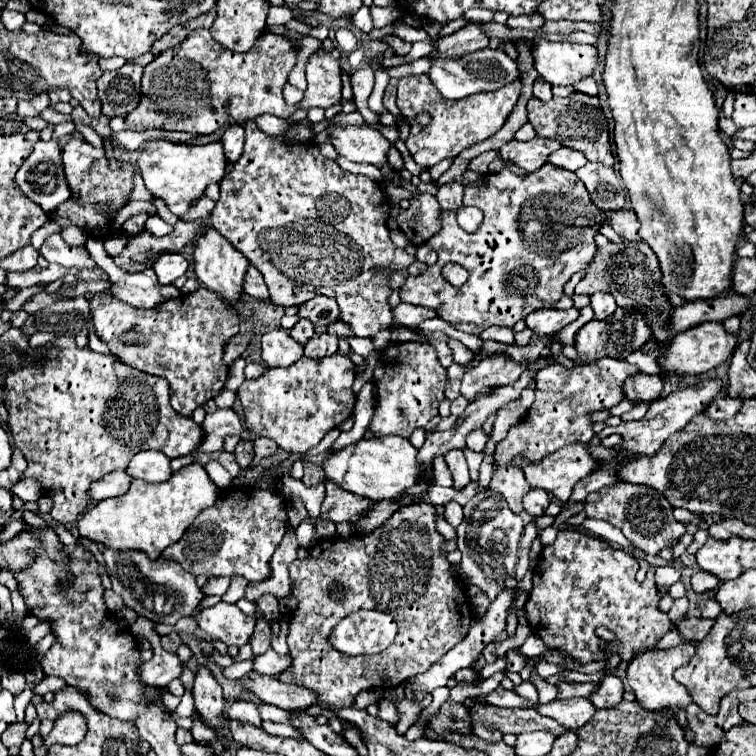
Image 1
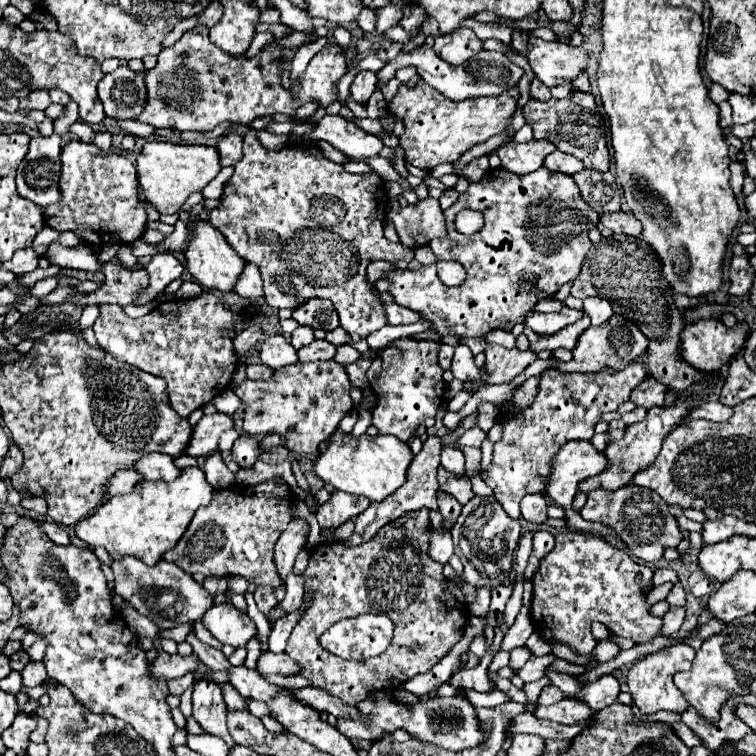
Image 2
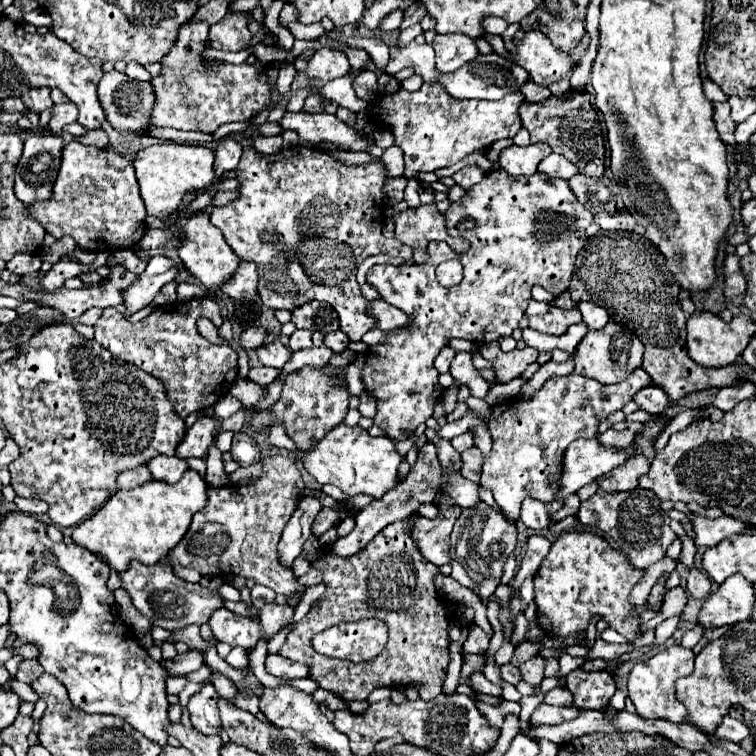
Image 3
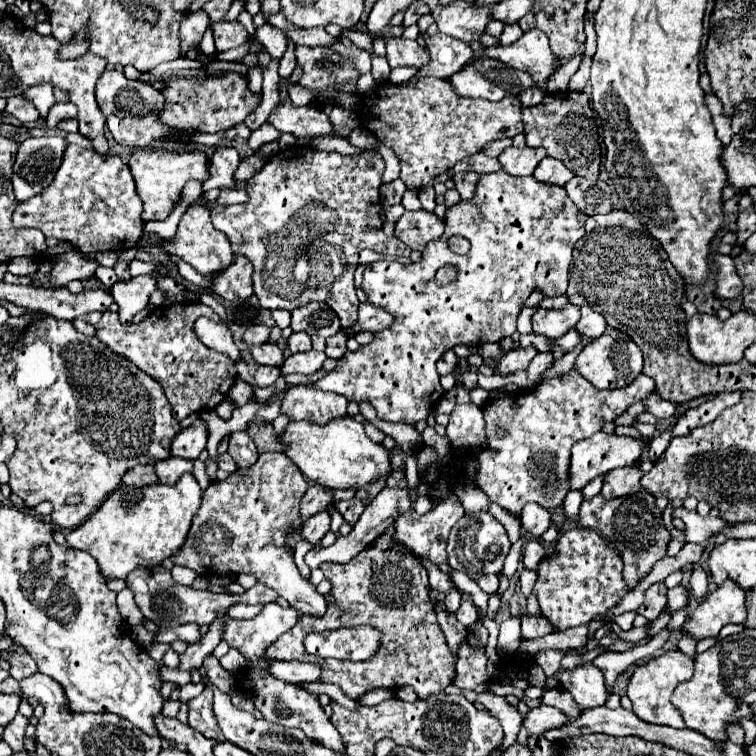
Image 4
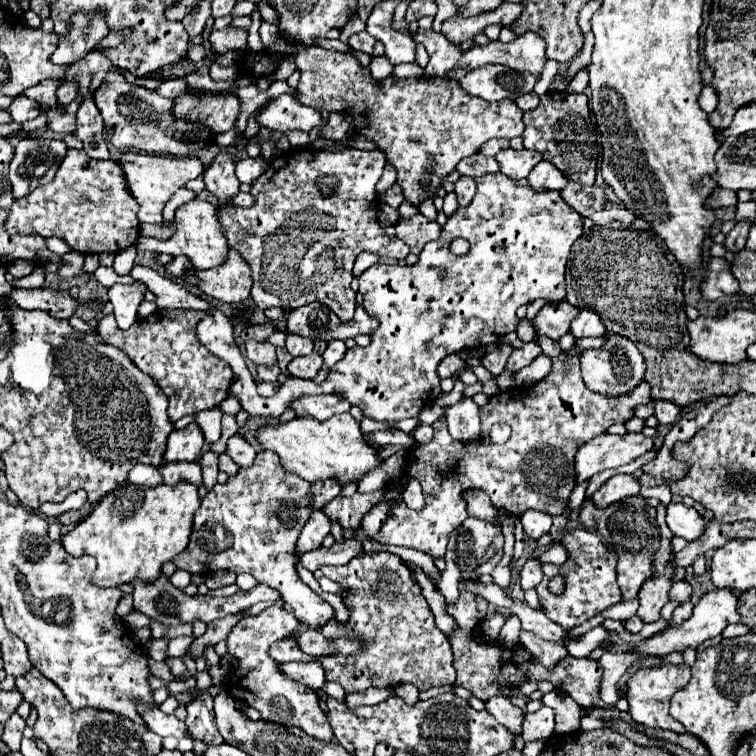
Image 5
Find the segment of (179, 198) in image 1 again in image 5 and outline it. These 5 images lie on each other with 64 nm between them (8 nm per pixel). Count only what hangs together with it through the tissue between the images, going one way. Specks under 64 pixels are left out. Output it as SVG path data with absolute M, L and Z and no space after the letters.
M128 152L126 156L122 156L120 164L124 168L130 192L140 204L138 220L152 222L152 224L162 224L164 204L174 196L178 188L182 188L188 180L204 174L204 164L200 158L174 158L174 156L160 156L160 154Z

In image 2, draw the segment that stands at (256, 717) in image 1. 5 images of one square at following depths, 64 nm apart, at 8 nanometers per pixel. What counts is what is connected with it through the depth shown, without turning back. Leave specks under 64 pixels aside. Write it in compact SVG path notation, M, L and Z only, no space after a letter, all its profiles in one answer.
M220 684L222 686L222 692L224 692L224 700L226 700L226 706L228 710L248 710L246 706L246 700L234 690L232 684Z

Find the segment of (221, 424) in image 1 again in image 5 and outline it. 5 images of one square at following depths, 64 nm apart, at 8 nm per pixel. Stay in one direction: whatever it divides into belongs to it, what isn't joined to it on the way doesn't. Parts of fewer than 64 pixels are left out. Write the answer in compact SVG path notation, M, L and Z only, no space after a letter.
M196 422L188 424L184 430L174 430L168 438L168 448L164 460L184 460L194 462L204 446L204 434Z

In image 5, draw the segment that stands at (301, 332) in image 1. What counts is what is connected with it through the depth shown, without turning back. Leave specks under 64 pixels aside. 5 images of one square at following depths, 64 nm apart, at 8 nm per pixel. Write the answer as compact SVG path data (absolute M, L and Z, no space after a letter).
M288 334L286 338L286 350L292 356L308 356L312 352L312 338L308 336L298 336L298 334Z

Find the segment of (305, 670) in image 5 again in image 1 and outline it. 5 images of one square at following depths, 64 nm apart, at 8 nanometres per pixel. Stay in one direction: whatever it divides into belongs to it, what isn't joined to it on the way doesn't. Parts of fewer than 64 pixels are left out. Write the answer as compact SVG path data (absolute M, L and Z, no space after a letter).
M268 648L264 654L260 654L260 656L254 658L254 672L266 674L266 676L282 674L288 666L290 666L290 658L274 652L272 648Z

